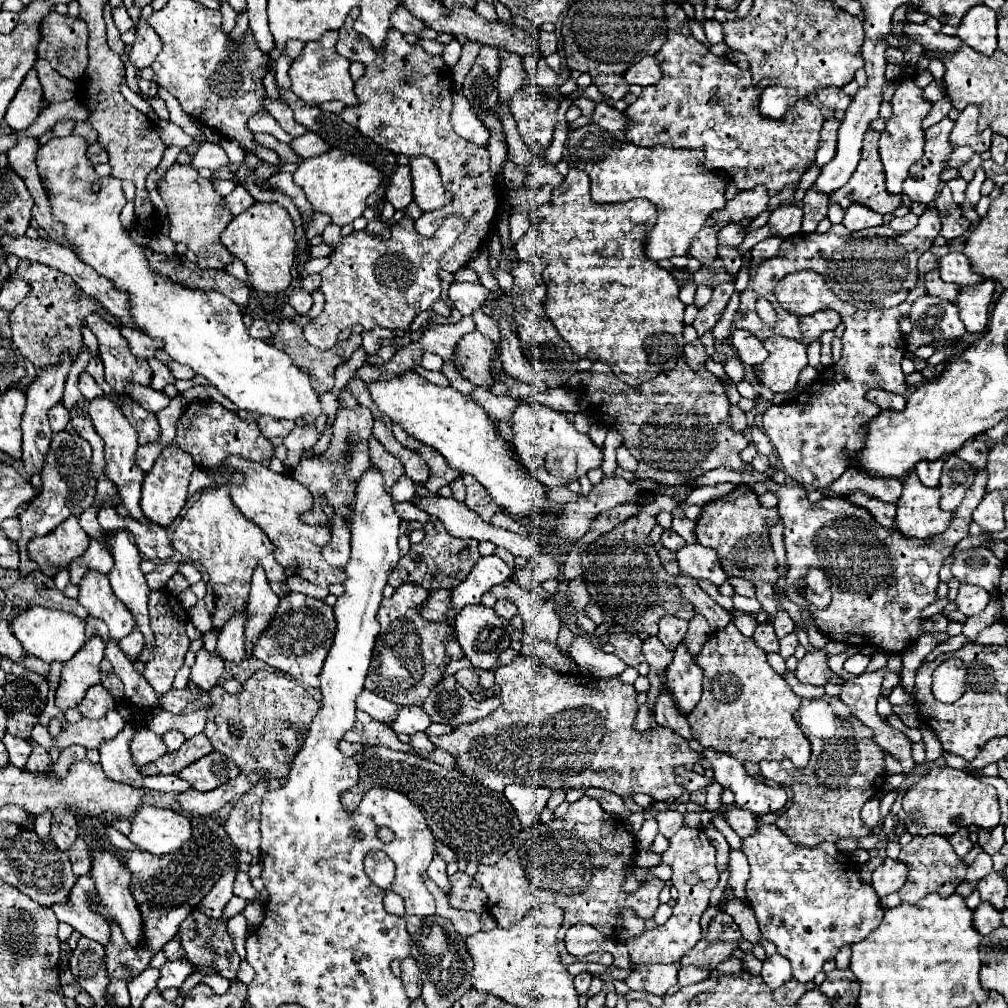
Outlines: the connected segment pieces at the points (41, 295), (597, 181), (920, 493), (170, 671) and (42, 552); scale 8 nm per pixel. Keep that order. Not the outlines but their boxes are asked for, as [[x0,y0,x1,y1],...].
[[10,259,122,369],[566,123,726,261],[894,471,950,539],[146,589,190,693],[28,515,90,577]]

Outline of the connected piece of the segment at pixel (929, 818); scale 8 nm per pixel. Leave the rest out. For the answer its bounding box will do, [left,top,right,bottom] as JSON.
[902,761,1000,835]

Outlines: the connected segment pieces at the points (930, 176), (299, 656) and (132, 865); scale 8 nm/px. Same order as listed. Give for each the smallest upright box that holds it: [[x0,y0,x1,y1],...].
[[904,117,954,203],[254,593,336,687],[106,815,238,979]]

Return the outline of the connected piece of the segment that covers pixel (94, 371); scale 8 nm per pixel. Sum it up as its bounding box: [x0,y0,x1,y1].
[86,357,112,395]

